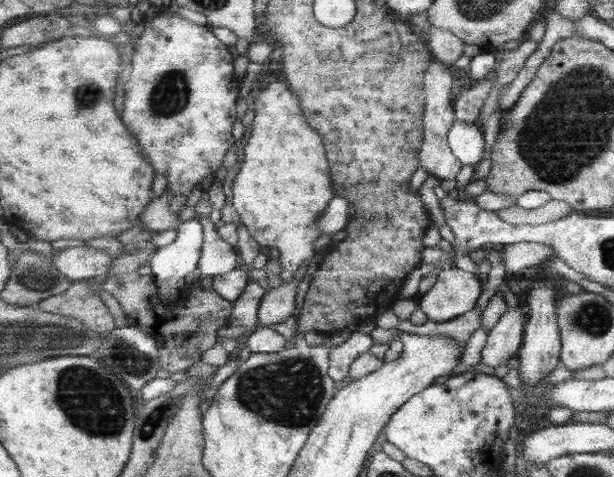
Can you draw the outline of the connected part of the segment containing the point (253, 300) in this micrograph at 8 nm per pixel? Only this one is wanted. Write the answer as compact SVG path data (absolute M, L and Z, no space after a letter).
M250 280L250 284L246 291L240 296L240 299L235 302L235 309L231 323L233 325L244 326L244 329L255 331L262 327L260 321L260 308L264 296L268 293L264 285L260 285L258 281Z

